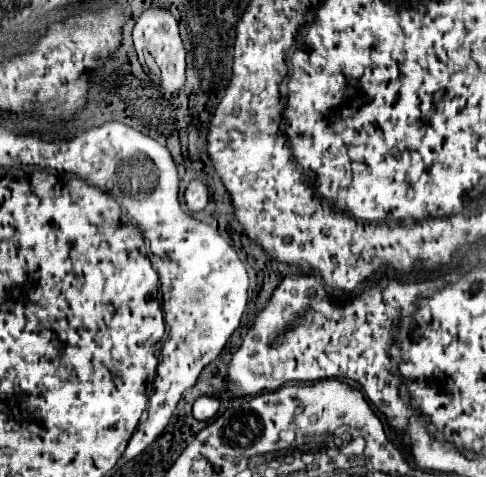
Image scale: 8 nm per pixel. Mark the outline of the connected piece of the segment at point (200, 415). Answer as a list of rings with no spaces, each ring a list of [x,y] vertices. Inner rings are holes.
[[[202,395],[202,397],[198,397],[194,401],[194,419],[198,419],[198,421],[210,421],[218,413],[218,407],[220,407],[218,399]]]

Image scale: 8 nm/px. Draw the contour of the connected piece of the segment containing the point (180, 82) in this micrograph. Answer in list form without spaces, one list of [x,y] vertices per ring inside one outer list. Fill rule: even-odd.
[[[146,9],[134,25],[134,47],[138,53],[148,51],[154,57],[158,65],[158,77],[154,77],[154,81],[160,85],[162,93],[168,97],[178,95],[186,83],[186,51],[178,33],[176,19],[166,9]]]

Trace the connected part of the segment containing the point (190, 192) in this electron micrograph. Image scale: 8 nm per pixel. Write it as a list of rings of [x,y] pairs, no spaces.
[[[190,181],[190,185],[186,187],[186,193],[184,193],[184,201],[186,201],[186,207],[196,213],[196,211],[202,211],[208,203],[208,191],[206,191],[206,185],[202,181]]]

